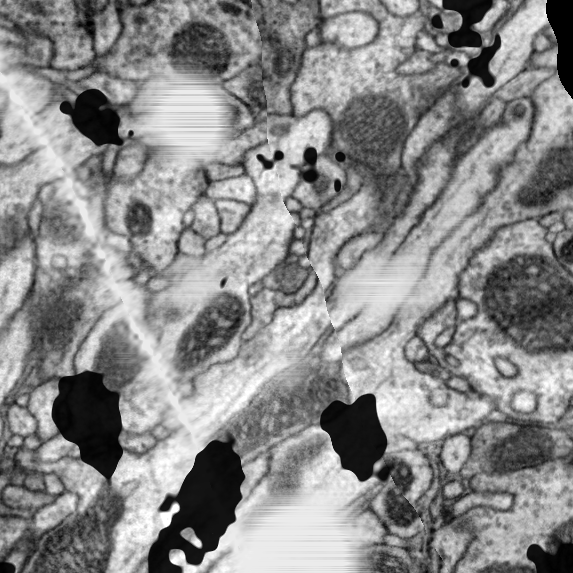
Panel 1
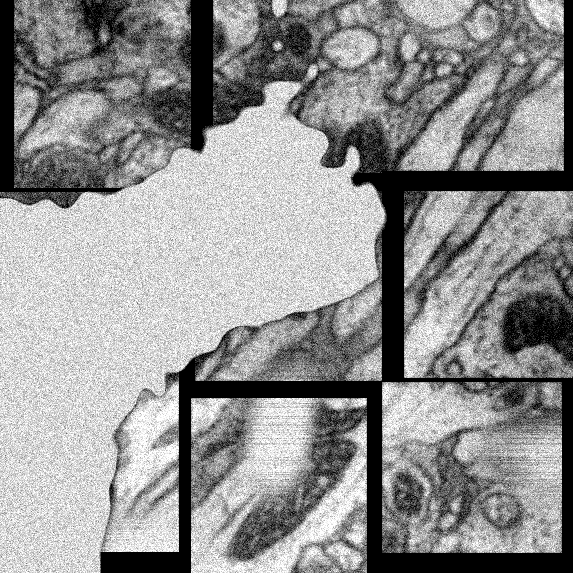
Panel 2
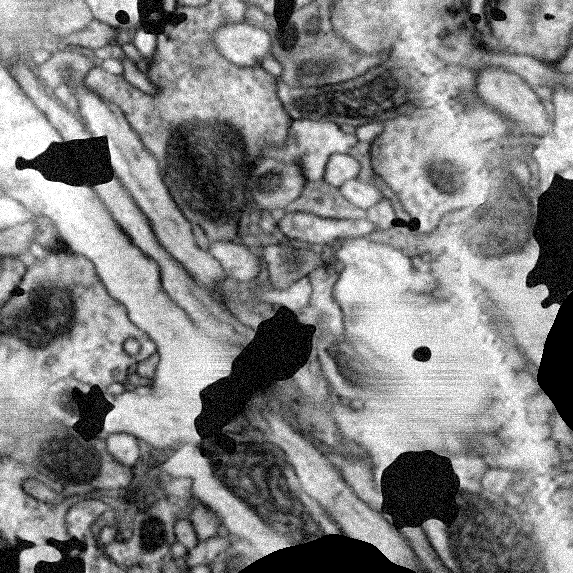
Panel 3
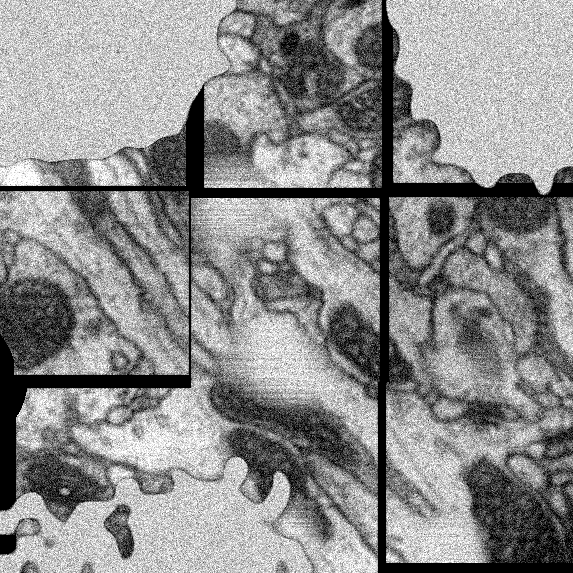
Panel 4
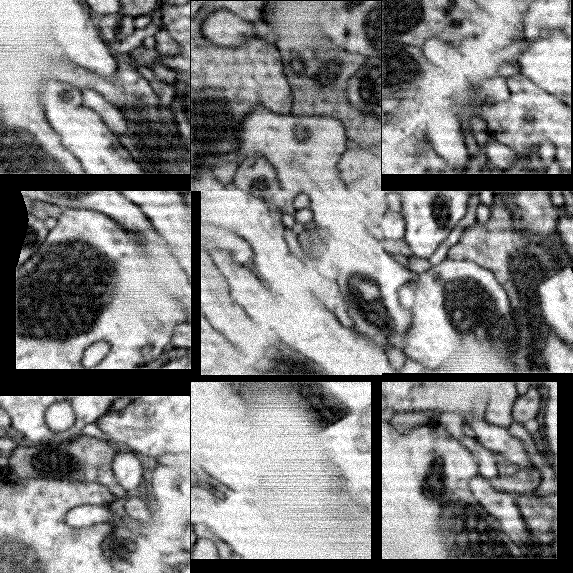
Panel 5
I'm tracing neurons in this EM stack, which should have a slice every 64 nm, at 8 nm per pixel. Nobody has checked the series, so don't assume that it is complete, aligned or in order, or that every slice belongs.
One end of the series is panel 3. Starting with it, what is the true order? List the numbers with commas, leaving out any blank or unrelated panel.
3, 2, 4, 1, 5

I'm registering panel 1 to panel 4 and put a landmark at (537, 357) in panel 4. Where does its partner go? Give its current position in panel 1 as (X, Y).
(52, 376)

